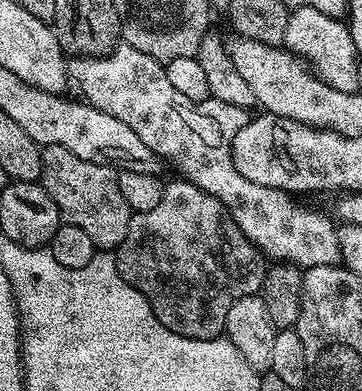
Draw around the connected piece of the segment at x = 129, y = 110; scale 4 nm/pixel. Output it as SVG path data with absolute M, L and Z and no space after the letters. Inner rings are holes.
M118 45L102 57L73 57L68 60L67 66L70 80L74 84L81 83L81 91L85 94L82 95L84 102L103 113L111 113L111 117L119 117L119 121L128 125L138 135L139 141L143 141L147 149L157 154L158 159L166 164L174 163L177 166L176 174L180 178L219 200L231 213L235 225L256 245L262 256L298 269L331 267L340 260L336 222L332 223L323 212L316 211L305 203L296 203L293 200L296 198L290 192L271 189L267 185L255 185L255 181L243 177L243 173L239 173L239 169L235 167L233 142L251 118L246 108L227 105L212 97L202 103L187 101L183 93L178 93L172 87L162 63L158 59L147 57L147 53L139 53L139 49L134 47Z

